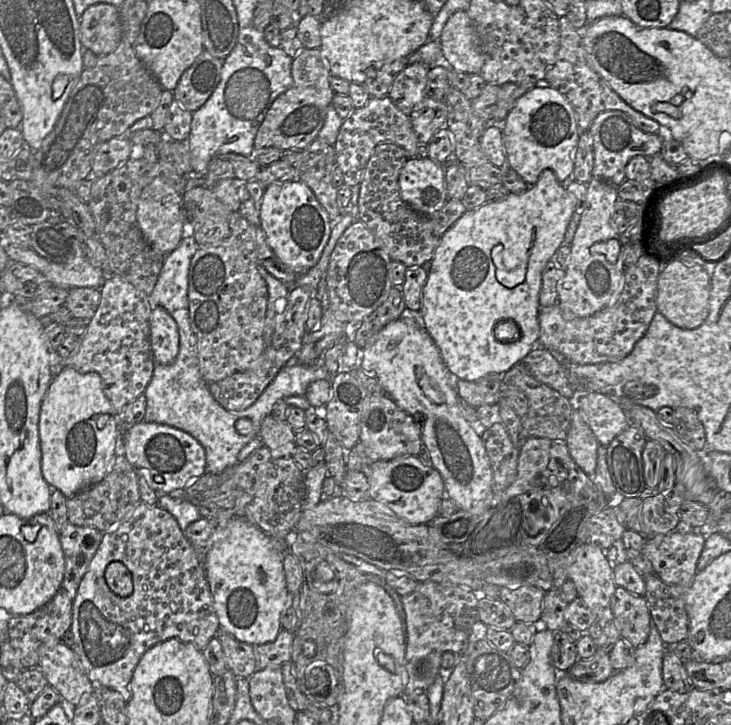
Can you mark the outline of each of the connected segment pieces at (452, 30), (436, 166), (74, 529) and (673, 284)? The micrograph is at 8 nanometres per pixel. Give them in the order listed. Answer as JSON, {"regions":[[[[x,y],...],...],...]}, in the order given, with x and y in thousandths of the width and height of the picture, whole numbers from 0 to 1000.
{"regions":[[[[624,15],[614,23],[601,58],[617,95],[640,103],[657,101],[661,77],[654,48],[637,15]]],[[[588,218],[557,219],[546,241],[551,277],[575,295],[591,298],[606,287],[613,273],[607,229]]],[[[93,720],[82,734],[89,768],[85,811],[97,828],[104,823],[109,803],[141,742],[141,734],[123,726],[107,726]]],[[[926,356],[910,360],[899,389],[897,421],[917,446],[933,454],[951,454],[967,440],[971,428],[973,381],[959,366],[940,366]]]]}

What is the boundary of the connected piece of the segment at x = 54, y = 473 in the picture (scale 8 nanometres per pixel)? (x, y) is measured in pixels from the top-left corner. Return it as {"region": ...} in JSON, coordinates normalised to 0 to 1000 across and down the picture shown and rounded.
{"region":[[[89,506],[73,520],[57,553],[53,575],[57,655],[73,676],[81,676],[96,687],[133,668],[146,655],[159,632],[159,572],[156,561],[141,541],[140,524],[133,514],[109,514]]]}

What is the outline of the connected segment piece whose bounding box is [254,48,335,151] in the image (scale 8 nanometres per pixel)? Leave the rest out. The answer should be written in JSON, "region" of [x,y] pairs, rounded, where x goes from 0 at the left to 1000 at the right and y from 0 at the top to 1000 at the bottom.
{"region":[[[413,68],[398,90],[399,119],[383,130],[365,153],[347,192],[349,207],[376,203],[384,208],[413,208],[440,178],[457,127],[451,119],[451,98],[438,68]]]}

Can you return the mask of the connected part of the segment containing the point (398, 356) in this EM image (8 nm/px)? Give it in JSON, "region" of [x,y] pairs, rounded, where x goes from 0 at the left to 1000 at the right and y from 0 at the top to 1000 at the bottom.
{"region":[[[554,426],[546,440],[531,446],[495,480],[492,506],[502,516],[510,517],[525,542],[575,585],[577,610],[587,623],[592,644],[606,659],[609,683],[632,703],[659,705],[663,702],[672,692],[674,679],[674,651],[670,634],[659,603],[650,596],[629,566],[625,539],[616,530],[616,512],[594,469],[584,458],[575,430]]]}

